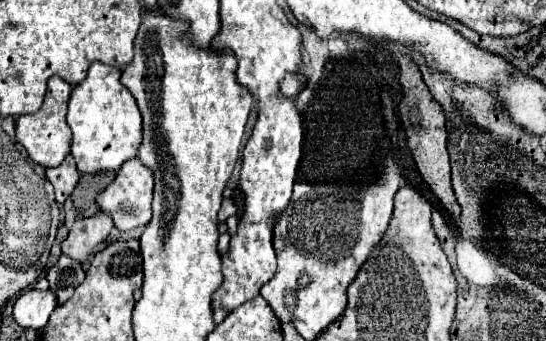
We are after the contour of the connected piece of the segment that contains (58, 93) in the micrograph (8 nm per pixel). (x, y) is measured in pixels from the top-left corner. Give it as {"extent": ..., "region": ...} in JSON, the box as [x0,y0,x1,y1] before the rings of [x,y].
{"extent":[16,76,72,168],"region":[[[52,76],[48,80],[48,92],[46,92],[42,108],[36,114],[18,116],[16,120],[16,140],[26,148],[28,156],[34,162],[42,164],[44,168],[58,166],[64,160],[64,156],[70,152],[70,128],[66,124],[66,108],[68,108],[70,90],[72,86],[68,82],[64,82],[58,76]]]}

